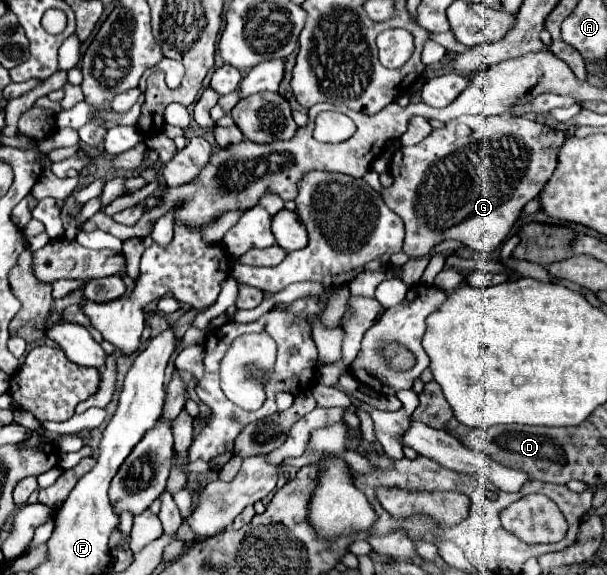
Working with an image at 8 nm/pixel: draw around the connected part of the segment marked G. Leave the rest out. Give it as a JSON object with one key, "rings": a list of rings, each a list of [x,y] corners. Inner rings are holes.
{"rings":[[[500,114],[500,116],[462,116],[458,120],[452,120],[448,122],[444,128],[440,130],[432,130],[422,142],[418,142],[416,146],[402,146],[400,148],[400,154],[398,150],[394,152],[394,158],[390,162],[390,174],[394,178],[394,184],[390,188],[384,188],[382,192],[382,198],[386,202],[386,206],[390,210],[394,210],[402,220],[404,220],[404,226],[406,226],[406,240],[404,240],[404,252],[410,256],[410,258],[418,258],[418,256],[426,256],[430,252],[432,246],[436,246],[438,242],[442,242],[444,238],[448,240],[458,240],[470,248],[474,248],[476,252],[480,254],[492,254],[508,236],[508,232],[512,230],[514,222],[518,220],[522,208],[542,192],[542,188],[546,186],[546,182],[552,178],[554,170],[556,170],[556,162],[558,162],[558,148],[564,144],[564,134],[550,128],[548,124],[542,124],[542,122],[534,122],[534,120],[528,120],[528,118],[522,118],[522,116],[512,116],[512,114]]]}

